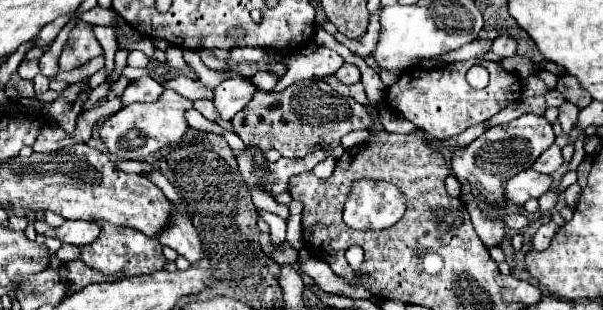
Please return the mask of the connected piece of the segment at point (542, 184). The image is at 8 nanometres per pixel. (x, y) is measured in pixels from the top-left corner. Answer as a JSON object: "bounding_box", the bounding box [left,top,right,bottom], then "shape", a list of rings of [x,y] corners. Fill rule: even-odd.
{"bounding_box":[506,168,552,206],"shape":[[[530,168],[506,182],[506,198],[512,204],[522,206],[530,198],[540,198],[544,192],[550,190],[550,186],[552,186],[552,176],[534,172]]]}

